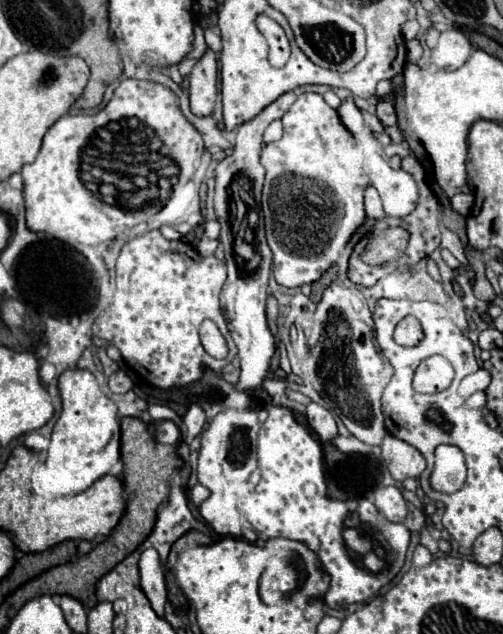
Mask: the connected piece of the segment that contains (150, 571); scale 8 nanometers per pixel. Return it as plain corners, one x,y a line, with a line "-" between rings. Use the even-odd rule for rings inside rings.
146,548
140,556
140,588
148,596
152,608
158,616
164,614
166,604
166,586
164,586
164,566
154,548

